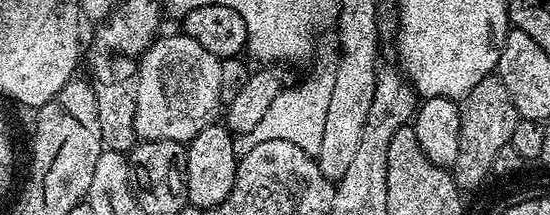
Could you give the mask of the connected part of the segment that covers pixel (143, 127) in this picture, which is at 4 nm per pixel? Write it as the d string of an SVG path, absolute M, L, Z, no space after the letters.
M185 35L159 36L136 65L138 82L133 82L132 92L136 103L134 130L144 141L181 141L188 143L204 127L215 124L223 104L220 91L219 57L204 51L196 39Z

